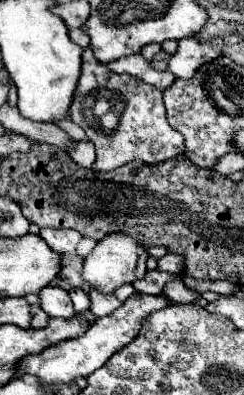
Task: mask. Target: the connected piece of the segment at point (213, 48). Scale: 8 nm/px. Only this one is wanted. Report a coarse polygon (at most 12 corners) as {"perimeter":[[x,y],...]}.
{"perimeter":[[222,36],[182,38],[168,72],[188,80],[202,64],[222,56]]}

